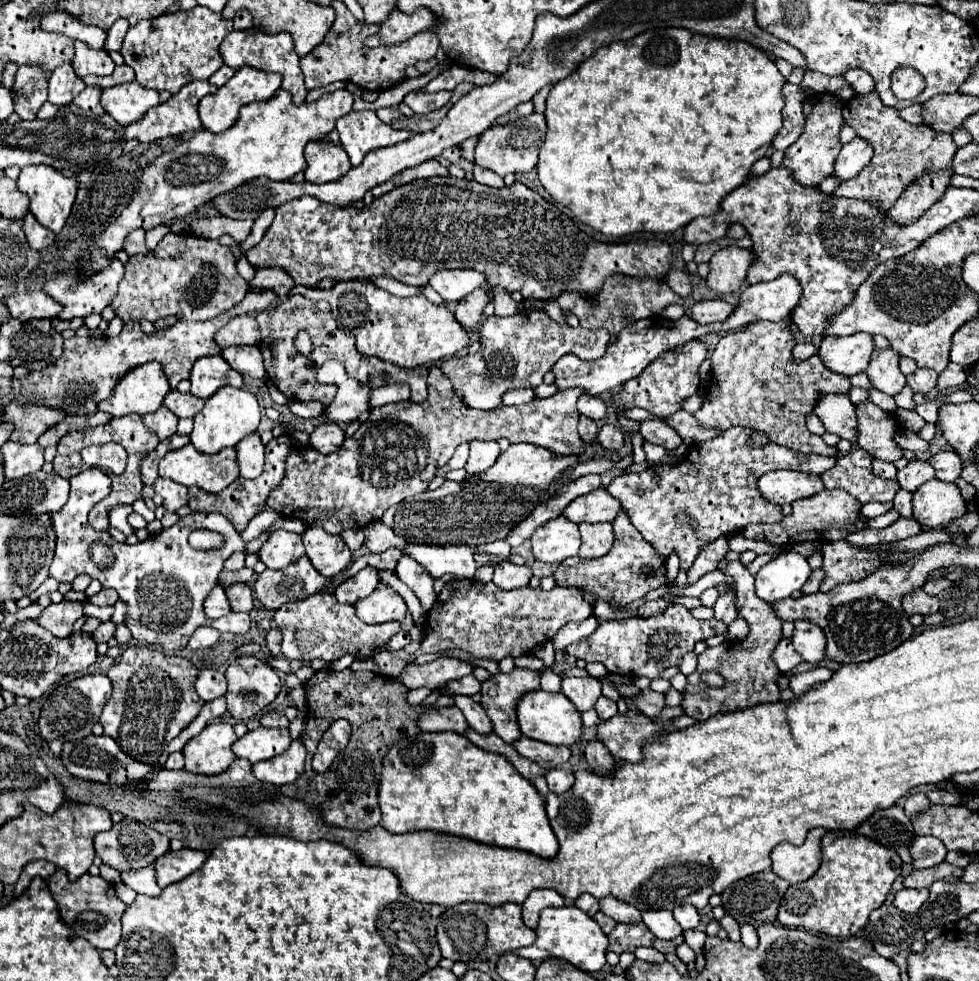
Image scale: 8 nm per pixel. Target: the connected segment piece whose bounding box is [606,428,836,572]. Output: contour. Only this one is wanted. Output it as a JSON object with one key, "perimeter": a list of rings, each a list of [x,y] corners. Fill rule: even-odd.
{"perimeter":[[[730,428],[712,440],[692,446],[678,464],[654,466],[638,474],[622,474],[606,486],[606,490],[618,498],[630,522],[656,548],[664,562],[670,554],[680,558],[680,572],[686,572],[694,564],[700,550],[716,538],[738,534],[742,526],[748,524],[774,524],[782,520],[780,506],[772,502],[768,504],[756,488],[762,474],[780,468],[822,474],[836,464],[834,456],[792,452],[776,442],[752,446],[752,432],[754,430],[750,428]],[[678,514],[688,514],[688,518],[694,520],[694,526],[676,522]]]}

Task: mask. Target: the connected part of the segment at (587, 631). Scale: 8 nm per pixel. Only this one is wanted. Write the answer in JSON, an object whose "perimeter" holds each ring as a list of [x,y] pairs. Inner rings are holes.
{"perimeter":[[[590,614],[590,618],[584,622],[572,622],[564,628],[560,628],[560,632],[552,638],[552,644],[556,650],[566,650],[568,644],[588,638],[598,626],[600,626],[600,620],[594,614]]]}

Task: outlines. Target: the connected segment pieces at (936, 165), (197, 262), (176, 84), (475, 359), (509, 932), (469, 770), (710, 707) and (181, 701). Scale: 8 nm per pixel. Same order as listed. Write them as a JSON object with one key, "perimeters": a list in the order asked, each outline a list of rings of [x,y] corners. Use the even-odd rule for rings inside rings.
{"perimeters":[[[[872,90],[870,94],[858,94],[852,102],[846,102],[842,110],[844,124],[854,128],[856,136],[870,142],[874,148],[874,156],[870,164],[852,180],[842,182],[832,196],[836,198],[856,198],[864,202],[876,204],[876,208],[886,214],[900,194],[916,180],[920,180],[926,172],[948,170],[952,172],[952,158],[958,150],[950,134],[940,134],[930,130],[928,126],[908,124],[900,118],[898,110],[884,106],[878,100],[878,94]]],[[[166,234],[150,256],[132,256],[124,268],[124,278],[120,280],[118,294],[112,302],[112,308],[122,322],[156,322],[168,316],[176,316],[178,320],[210,320],[240,304],[250,290],[248,282],[236,270],[236,256],[216,240],[206,240],[194,234]]],[[[196,6],[188,12],[164,14],[152,22],[140,22],[132,26],[122,42],[120,54],[124,64],[136,72],[136,82],[144,88],[154,88],[158,92],[168,90],[176,94],[184,84],[192,80],[208,80],[224,62],[220,58],[218,46],[234,30],[248,30],[252,26],[252,16],[248,10],[240,10],[236,18],[224,20],[220,14]]],[[[524,310],[514,316],[490,316],[480,330],[480,350],[474,356],[456,356],[442,362],[444,376],[454,384],[456,394],[478,410],[492,410],[502,404],[504,392],[512,388],[536,388],[546,372],[552,370],[564,354],[576,354],[582,360],[596,360],[604,354],[610,334],[606,330],[572,328],[554,322],[544,310]]],[[[466,902],[466,904],[452,906],[444,914],[440,914],[436,926],[436,940],[444,958],[468,964],[468,962],[490,960],[504,952],[530,946],[536,940],[536,932],[522,922],[518,904],[502,904],[490,908],[486,904]]],[[[418,732],[412,738],[396,742],[382,762],[378,804],[382,810],[380,824],[384,824],[392,834],[438,830],[492,846],[526,850],[540,858],[554,858],[558,854],[558,840],[550,828],[544,798],[538,794],[534,784],[520,776],[508,758],[482,750],[456,732]]],[[[730,562],[724,564],[722,570],[734,578],[734,590],[736,590],[736,606],[738,614],[748,620],[752,632],[742,642],[724,642],[720,646],[708,648],[698,656],[696,670],[686,676],[688,686],[682,692],[682,710],[694,718],[696,722],[704,722],[710,716],[718,714],[720,710],[736,710],[736,708],[750,708],[760,702],[778,702],[780,700],[780,686],[778,676],[780,670],[776,668],[772,660],[772,652],[782,640],[782,622],[776,618],[772,606],[768,606],[764,600],[756,596],[754,590],[754,576],[748,572],[748,568],[742,562]],[[702,672],[720,672],[726,678],[726,684],[722,688],[710,688],[700,680]]],[[[148,646],[126,648],[120,656],[120,662],[116,662],[106,674],[112,682],[112,696],[104,704],[104,710],[102,710],[102,716],[100,716],[100,724],[104,726],[104,734],[114,738],[116,744],[130,758],[154,766],[158,762],[160,754],[164,752],[164,748],[168,746],[168,742],[172,738],[176,738],[198,716],[198,712],[204,706],[204,700],[194,690],[196,674],[198,674],[198,668],[186,658],[168,656],[168,654],[152,650]]]]}

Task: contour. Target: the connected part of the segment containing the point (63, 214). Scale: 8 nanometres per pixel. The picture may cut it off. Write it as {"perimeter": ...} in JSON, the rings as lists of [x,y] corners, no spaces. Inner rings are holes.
{"perimeter":[[[32,164],[22,168],[20,178],[18,178],[18,188],[30,196],[30,212],[36,216],[36,220],[52,230],[54,234],[58,234],[72,210],[72,204],[76,200],[76,190],[78,190],[78,182],[76,178],[68,178],[64,174],[60,174],[58,170],[54,170],[52,166],[44,166],[44,164]]]}

